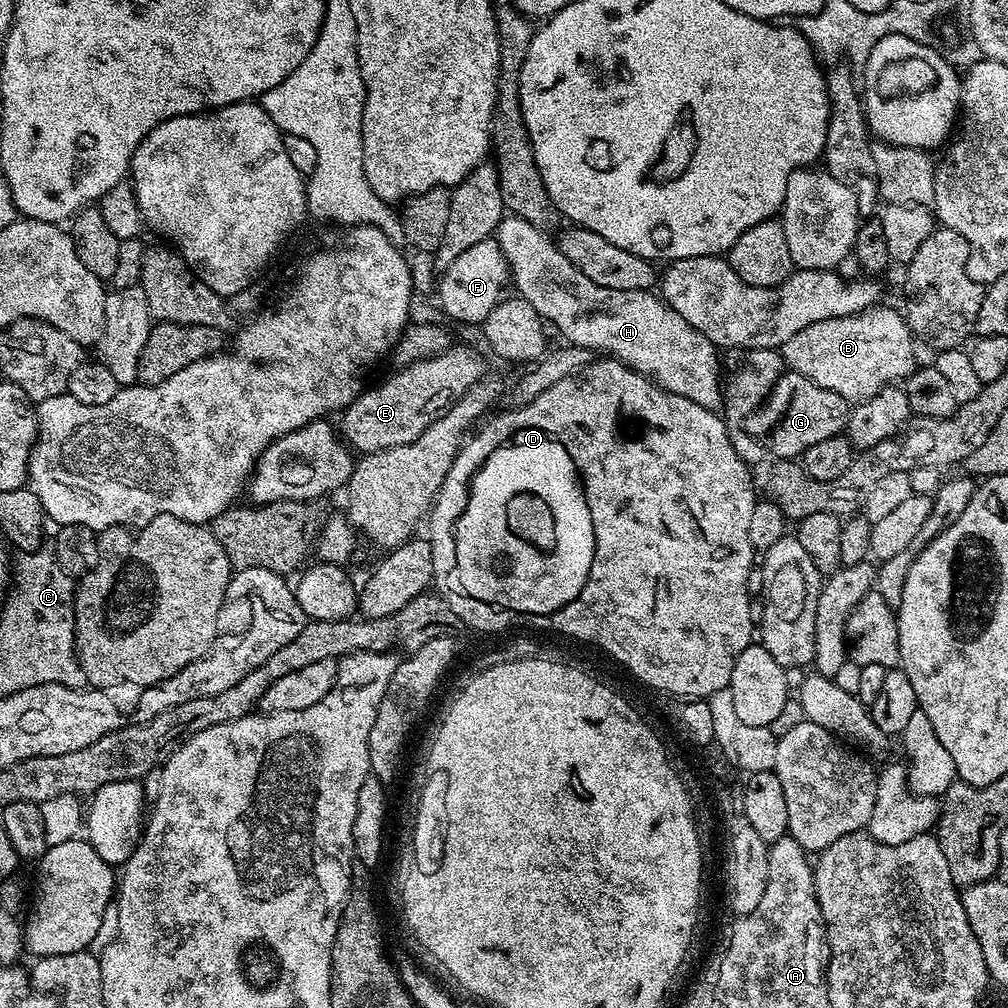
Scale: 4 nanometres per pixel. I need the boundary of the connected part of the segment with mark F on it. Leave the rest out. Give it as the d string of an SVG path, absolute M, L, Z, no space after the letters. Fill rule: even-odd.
M489 238L458 254L458 258L454 258L454 262L443 269L438 280L438 304L447 319L449 316L464 324L479 325L490 314L490 310L494 310L494 306L508 299L513 288L512 271L508 269L502 246L495 238Z

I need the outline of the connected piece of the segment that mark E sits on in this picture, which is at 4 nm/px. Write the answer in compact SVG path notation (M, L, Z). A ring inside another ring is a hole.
M449 346L436 356L403 365L377 388L369 387L361 392L360 397L344 409L339 431L360 454L386 450L390 446L406 446L485 376L484 360L474 349Z

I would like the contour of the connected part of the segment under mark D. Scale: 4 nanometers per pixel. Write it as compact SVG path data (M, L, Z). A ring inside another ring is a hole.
M611 358L593 359L575 378L554 382L554 386L550 386L550 390L545 390L543 394L538 394L534 402L513 407L511 410L513 412L504 412L501 416L493 415L461 447L456 461L450 466L450 474L440 488L440 493L436 495L436 503L433 504L430 519L427 521L429 524L426 536L432 546L434 566L454 562L450 528L454 524L452 520L460 514L464 504L584 504L592 530L592 580L584 592L584 624L574 620L578 616L578 610L576 606L570 606L570 610L566 608L566 616L556 614L550 620L544 618L542 625L561 628L564 632L600 641L600 644L611 649L620 660L635 668L644 680L672 689L674 698L680 692L686 698L707 698L718 690L727 688L730 674L734 674L734 662L738 662L738 654L742 654L742 650L746 650L754 640L754 608L752 612L752 604L748 601L748 579L754 576L754 549L750 544L749 523L758 495L752 485L752 472L735 453L723 419L713 409L703 408L698 406L698 402L690 402L690 398L668 392L641 372L635 372L619 360Z

